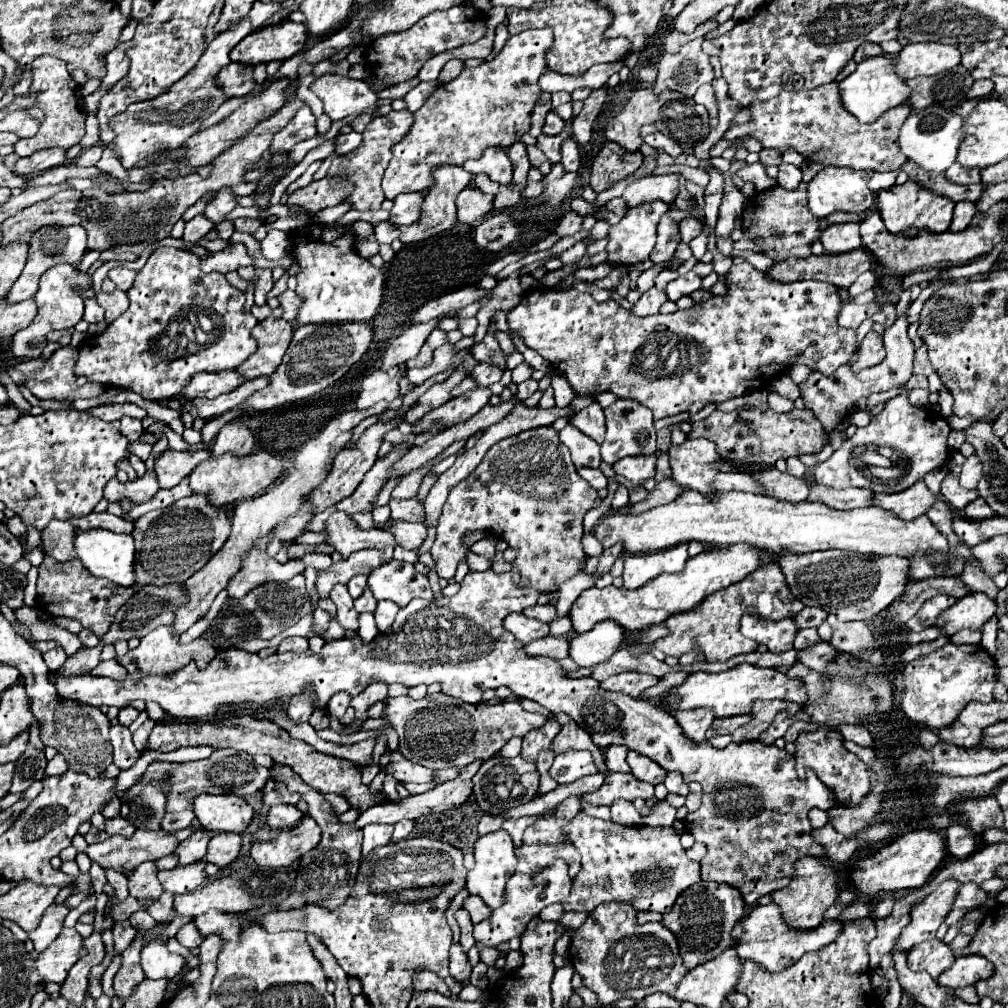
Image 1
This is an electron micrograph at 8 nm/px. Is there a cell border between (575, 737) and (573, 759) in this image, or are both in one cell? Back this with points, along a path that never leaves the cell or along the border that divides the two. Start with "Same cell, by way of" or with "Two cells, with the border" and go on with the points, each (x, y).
Two cells, with the border (556, 753), (564, 753), (566, 750), (569, 749), (589, 750), (589, 753), (592, 753), (592, 756), (595, 758), (595, 763), (599, 771)

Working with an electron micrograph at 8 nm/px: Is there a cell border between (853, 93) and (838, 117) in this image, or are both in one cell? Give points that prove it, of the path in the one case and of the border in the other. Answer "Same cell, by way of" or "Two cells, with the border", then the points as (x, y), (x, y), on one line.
Two cells, with the border (839, 83), (841, 101), (845, 109), (863, 123), (875, 122), (884, 112), (906, 103)

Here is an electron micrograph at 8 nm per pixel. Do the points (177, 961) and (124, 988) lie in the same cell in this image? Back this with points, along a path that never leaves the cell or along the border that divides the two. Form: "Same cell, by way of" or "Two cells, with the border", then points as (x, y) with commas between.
Two cells, with the border (145, 979), (145, 974), (141, 965), (141, 951), (147, 938)

